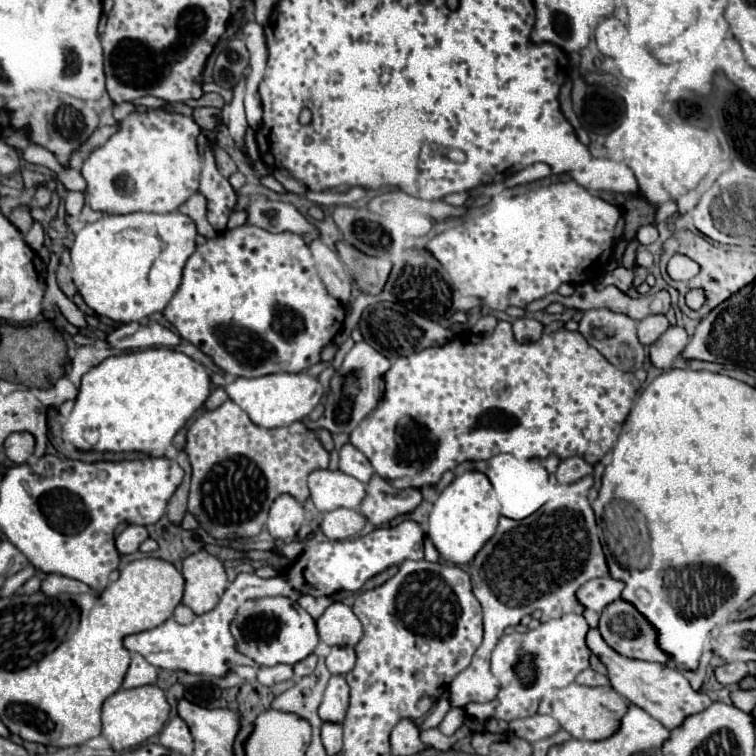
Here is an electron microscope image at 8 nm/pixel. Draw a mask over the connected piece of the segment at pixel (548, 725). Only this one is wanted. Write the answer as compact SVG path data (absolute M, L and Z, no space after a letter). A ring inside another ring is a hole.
M532 715L526 719L514 719L508 723L510 731L530 743L546 739L560 729L560 723L552 715Z

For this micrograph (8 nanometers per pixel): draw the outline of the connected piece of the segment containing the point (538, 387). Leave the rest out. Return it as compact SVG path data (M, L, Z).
M500 321L498 327L492 333L484 334L483 337L472 339L471 333L462 330L454 333L454 339L448 341L442 347L430 347L424 349L420 353L414 353L410 357L398 357L394 361L394 365L390 367L390 371L386 373L386 395L380 401L380 405L372 411L372 415L368 415L352 433L350 433L350 443L354 447L358 447L368 461L372 463L374 471L378 475L382 475L390 485L394 485L396 489L406 489L406 487L424 487L424 485L436 485L442 479L442 473L448 469L454 469L458 463L462 461L478 461L478 459L490 459L498 453L510 453L516 459L530 459L530 457L540 457L546 459L550 453L556 453L560 459L568 459L568 457L582 457L586 459L590 465L596 465L616 443L622 425L624 425L630 407L636 399L640 381L632 375L632 373L624 373L620 369L616 369L614 365L610 365L594 347L590 347L584 337L578 331L566 331L566 329L558 329L550 335L542 335L542 339L534 341L534 343L516 343L512 337L512 327L506 321Z

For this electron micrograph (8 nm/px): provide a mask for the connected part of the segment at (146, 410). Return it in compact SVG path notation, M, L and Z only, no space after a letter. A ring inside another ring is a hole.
M158 347L108 357L82 377L76 405L70 417L66 417L62 437L82 451L142 451L152 457L176 459L178 451L172 447L172 439L178 429L182 429L184 423L194 415L194 411L202 407L210 395L210 387L212 381L204 365L174 349Z

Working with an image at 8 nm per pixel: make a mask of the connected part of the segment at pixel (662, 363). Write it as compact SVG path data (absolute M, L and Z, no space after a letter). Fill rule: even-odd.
M670 325L658 341L650 345L650 361L658 369L670 369L674 359L682 353L688 343L688 333L684 327Z

